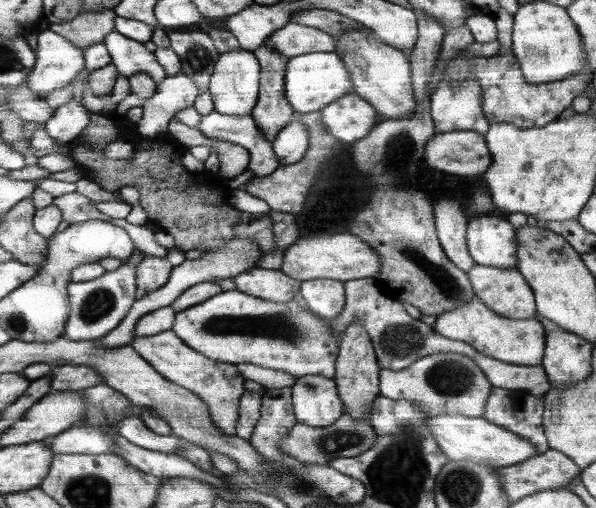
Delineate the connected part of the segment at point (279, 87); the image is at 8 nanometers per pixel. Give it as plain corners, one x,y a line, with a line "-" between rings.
263,42
252,52
260,63
260,91
255,111
250,114
270,142
295,117
286,97
286,68
289,57
279,55

